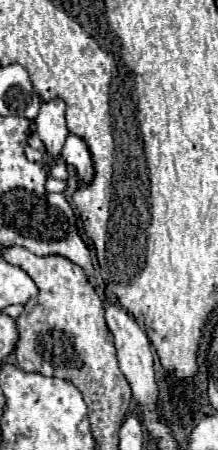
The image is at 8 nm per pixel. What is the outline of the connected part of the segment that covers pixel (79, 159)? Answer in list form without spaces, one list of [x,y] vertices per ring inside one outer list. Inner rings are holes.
[[[69,134],[67,140],[65,140],[61,158],[75,168],[77,178],[81,182],[91,182],[91,178],[93,178],[93,160],[91,160],[87,144],[81,138],[77,138],[75,134]]]

